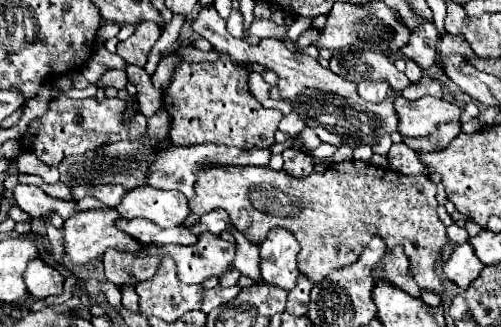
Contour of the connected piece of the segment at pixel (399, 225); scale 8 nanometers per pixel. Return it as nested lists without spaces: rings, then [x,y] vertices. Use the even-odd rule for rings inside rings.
[[[341,161],[341,163],[333,163],[327,167],[325,173],[311,173],[307,177],[293,177],[285,171],[273,171],[269,167],[211,167],[211,169],[203,169],[197,173],[197,183],[195,183],[195,197],[189,201],[189,209],[197,215],[203,215],[203,213],[209,213],[211,209],[225,209],[233,221],[233,225],[237,227],[237,231],[241,231],[245,235],[245,239],[251,243],[251,245],[261,245],[261,241],[265,241],[269,229],[273,227],[283,227],[283,229],[289,229],[297,243],[301,245],[301,251],[299,251],[299,271],[309,277],[309,281],[313,283],[321,283],[325,281],[325,277],[329,275],[329,271],[333,269],[343,269],[345,265],[351,265],[353,261],[357,261],[357,257],[361,255],[361,249],[365,249],[365,245],[369,245],[369,241],[373,237],[381,237],[387,245],[387,249],[393,249],[397,245],[401,245],[411,261],[411,269],[413,269],[413,277],[417,281],[417,285],[423,289],[423,291],[433,291],[437,295],[443,295],[445,291],[445,283],[439,275],[439,263],[441,263],[441,255],[443,255],[443,247],[445,245],[451,245],[453,249],[457,249],[457,243],[453,243],[449,237],[447,237],[447,227],[441,223],[439,215],[437,215],[437,199],[435,199],[435,183],[427,177],[427,175],[403,175],[403,173],[397,173],[397,171],[391,171],[391,169],[385,169],[385,167],[377,167],[373,163],[365,163],[365,161]]]

